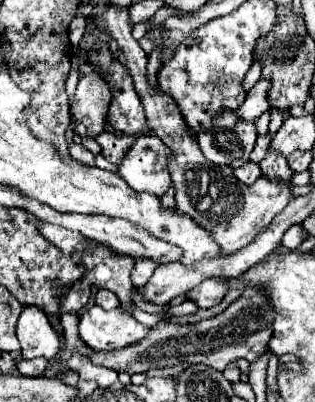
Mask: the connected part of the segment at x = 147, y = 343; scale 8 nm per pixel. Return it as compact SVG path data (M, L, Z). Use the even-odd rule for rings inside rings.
M242 295L220 315L206 319L206 321L198 321L198 323L176 325L176 323L162 319L160 323L150 327L148 335L142 341L132 343L130 347L108 351L108 353L90 349L80 339L80 335L76 331L76 321L78 321L76 311L60 315L60 325L64 331L64 349L60 351L60 355L56 359L58 375L64 375L64 371L70 369L68 361L74 353L80 353L82 357L90 359L94 365L114 369L116 373L126 371L128 375L146 373L152 369L174 367L174 365L184 365L184 363L186 365L188 363L204 363L204 365L214 367L216 371L224 371L228 363L232 363L240 357L248 359L248 361L256 361L260 355L264 355L268 351L268 339L272 335L272 307L268 307L268 303L264 303L264 299L260 299L260 295Z

